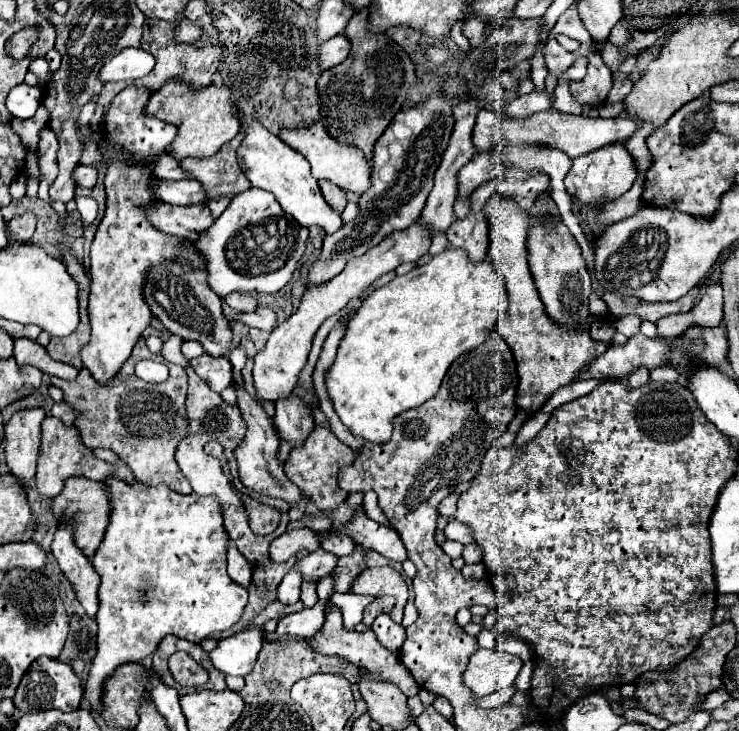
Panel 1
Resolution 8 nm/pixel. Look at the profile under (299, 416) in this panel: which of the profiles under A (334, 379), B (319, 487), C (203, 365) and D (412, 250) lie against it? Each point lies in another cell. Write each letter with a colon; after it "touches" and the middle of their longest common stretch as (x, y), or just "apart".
A: apart
B: touches (304, 438)
C: apart
D: touches (283, 399)

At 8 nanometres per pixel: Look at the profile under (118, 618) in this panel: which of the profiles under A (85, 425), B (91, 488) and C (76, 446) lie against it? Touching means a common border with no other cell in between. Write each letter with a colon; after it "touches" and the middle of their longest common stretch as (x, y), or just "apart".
A: touches (164, 483)
B: touches (108, 518)
C: touches (118, 477)

